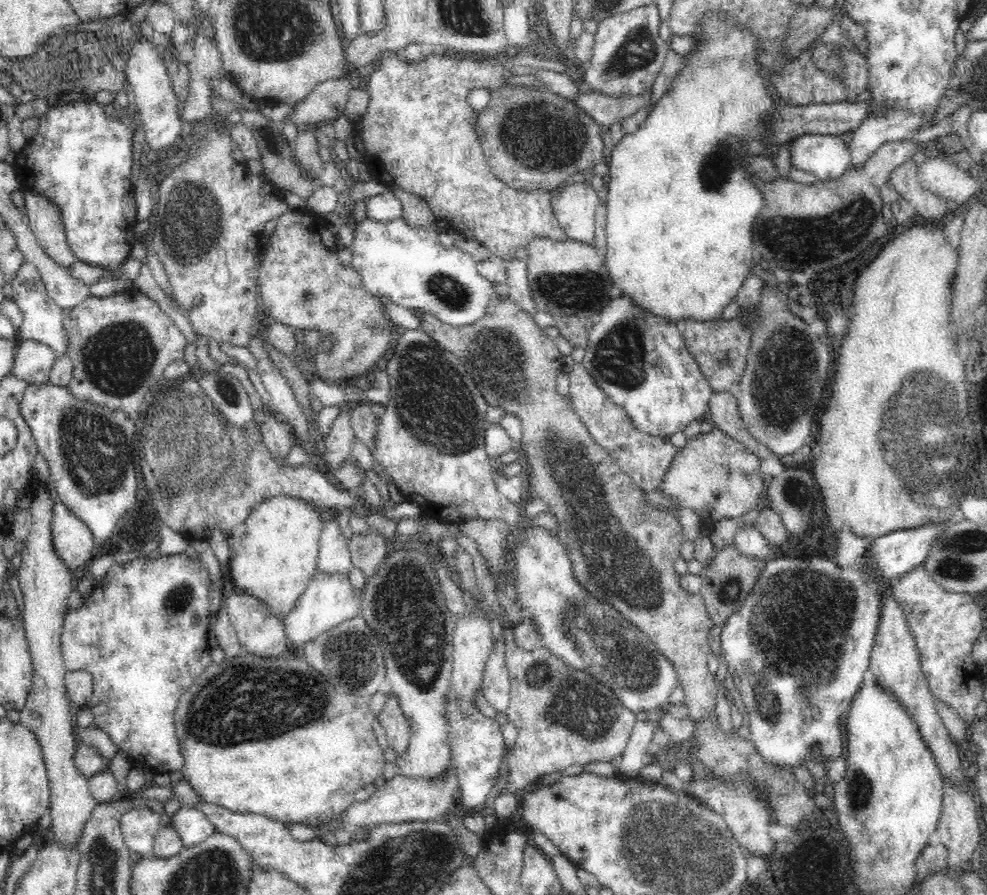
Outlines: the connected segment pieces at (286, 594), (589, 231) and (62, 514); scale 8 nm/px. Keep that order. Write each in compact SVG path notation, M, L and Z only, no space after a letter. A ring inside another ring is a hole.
M276 496L256 504L243 523L229 534L230 576L236 588L246 594L226 598L226 611L243 652L259 657L288 654L283 619L295 607L317 571L319 536L324 512L292 496Z
M587 178L563 185L556 204L556 218L567 239L593 244L595 212L599 202Z
M59 502L55 504L51 520L52 544L59 559L75 574L86 569L92 560L95 541L87 526L79 517L72 515L66 506Z

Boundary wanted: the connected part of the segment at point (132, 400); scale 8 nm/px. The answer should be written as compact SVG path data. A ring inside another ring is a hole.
M138 288L112 296L88 296L80 304L64 310L63 317L68 335L67 355L73 362L73 376L67 386L72 398L122 411L135 421L140 419L146 402L162 382L164 368L184 358L187 342L178 325L156 302L142 291L138 292Z

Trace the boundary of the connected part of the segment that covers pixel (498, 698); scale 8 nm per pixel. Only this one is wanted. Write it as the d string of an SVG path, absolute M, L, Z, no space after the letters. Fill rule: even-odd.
M504 642L494 644L481 670L481 690L497 714L507 714L510 706L510 679L505 667Z

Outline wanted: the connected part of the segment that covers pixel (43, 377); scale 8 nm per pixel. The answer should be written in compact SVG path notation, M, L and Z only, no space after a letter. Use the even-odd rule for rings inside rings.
M18 340L16 360L10 370L11 374L20 377L27 384L49 381L49 372L57 354L49 346L32 340Z

